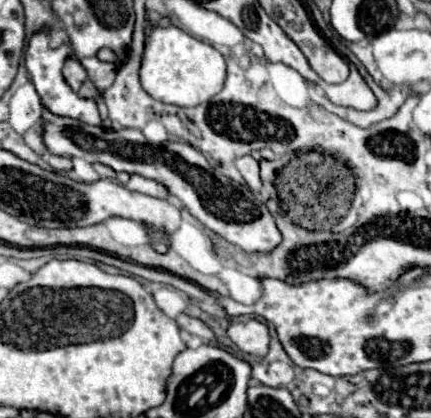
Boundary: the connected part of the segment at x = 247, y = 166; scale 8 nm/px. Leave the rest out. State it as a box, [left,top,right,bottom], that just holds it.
[235,155,261,193]

